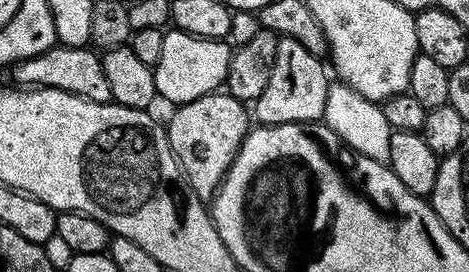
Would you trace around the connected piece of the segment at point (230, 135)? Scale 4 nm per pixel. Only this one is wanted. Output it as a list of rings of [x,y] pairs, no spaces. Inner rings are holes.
[[[217,90],[189,104],[179,105],[166,120],[166,131],[172,152],[192,193],[202,201],[211,201],[226,178],[244,137],[250,131],[250,112],[245,101],[236,100],[227,91]]]

